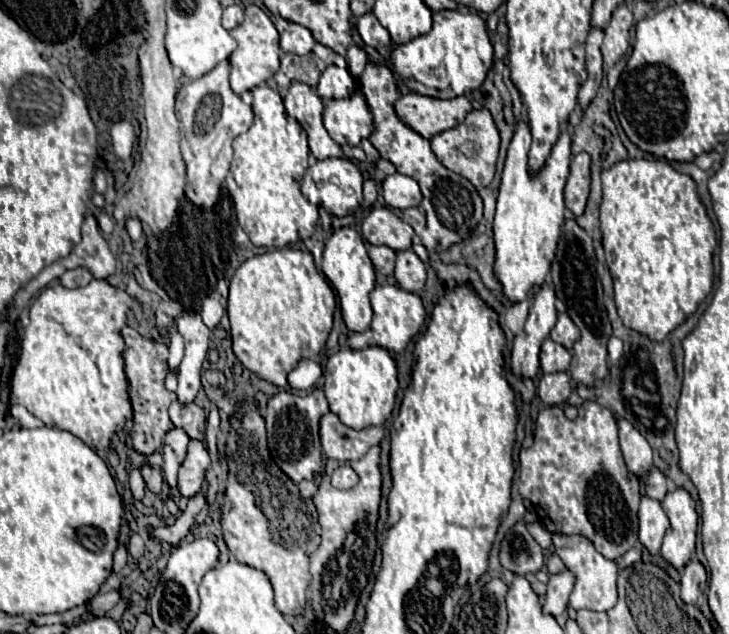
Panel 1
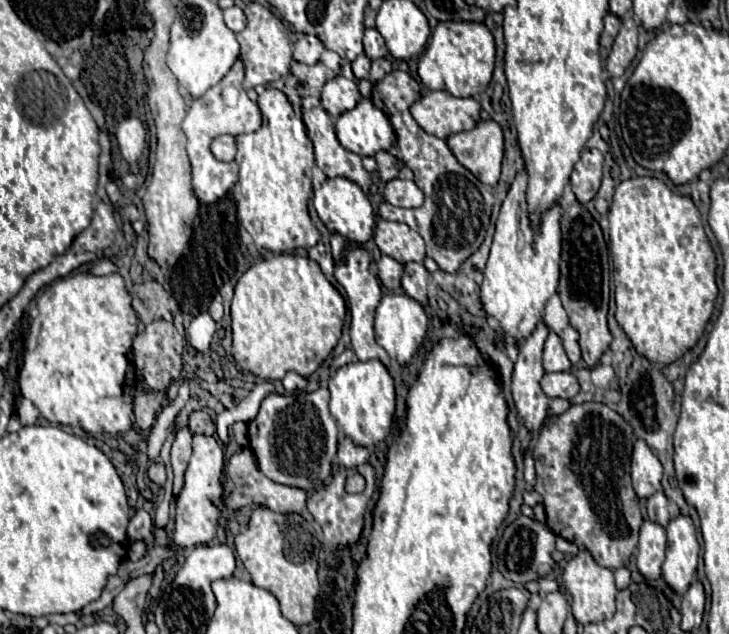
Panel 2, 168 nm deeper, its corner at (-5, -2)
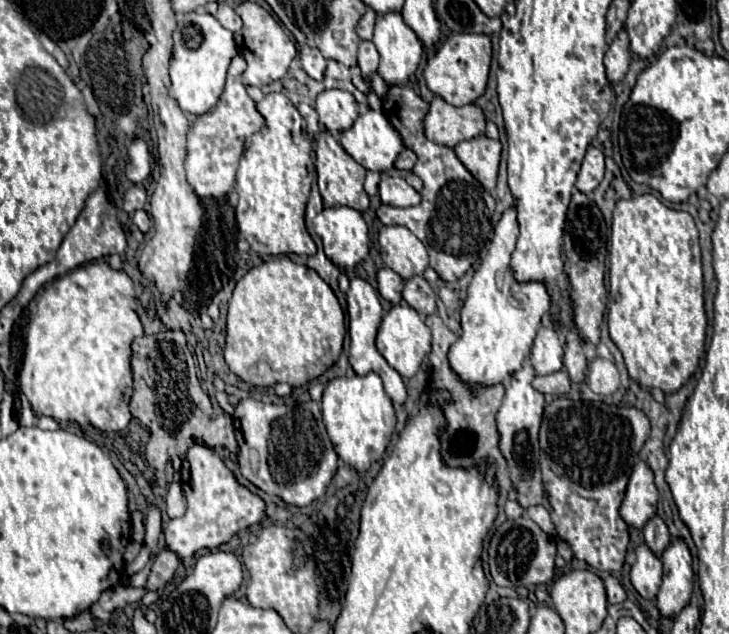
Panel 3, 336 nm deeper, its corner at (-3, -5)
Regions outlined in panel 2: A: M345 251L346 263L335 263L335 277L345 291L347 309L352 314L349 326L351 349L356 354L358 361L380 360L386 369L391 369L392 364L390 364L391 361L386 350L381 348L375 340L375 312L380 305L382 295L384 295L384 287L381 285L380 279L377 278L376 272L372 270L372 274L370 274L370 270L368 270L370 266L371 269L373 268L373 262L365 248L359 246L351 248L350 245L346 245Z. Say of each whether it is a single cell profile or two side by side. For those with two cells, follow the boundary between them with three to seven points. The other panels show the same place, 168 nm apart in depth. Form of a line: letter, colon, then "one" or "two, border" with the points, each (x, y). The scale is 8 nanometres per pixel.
A: one

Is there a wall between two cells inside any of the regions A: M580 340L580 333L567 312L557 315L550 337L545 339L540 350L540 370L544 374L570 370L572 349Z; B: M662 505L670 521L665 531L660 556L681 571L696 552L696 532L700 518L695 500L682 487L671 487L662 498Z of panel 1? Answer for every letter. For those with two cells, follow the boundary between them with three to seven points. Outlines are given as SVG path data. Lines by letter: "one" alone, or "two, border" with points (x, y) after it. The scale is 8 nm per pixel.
A: two, border (548, 338), (564, 345), (571, 351)
B: one

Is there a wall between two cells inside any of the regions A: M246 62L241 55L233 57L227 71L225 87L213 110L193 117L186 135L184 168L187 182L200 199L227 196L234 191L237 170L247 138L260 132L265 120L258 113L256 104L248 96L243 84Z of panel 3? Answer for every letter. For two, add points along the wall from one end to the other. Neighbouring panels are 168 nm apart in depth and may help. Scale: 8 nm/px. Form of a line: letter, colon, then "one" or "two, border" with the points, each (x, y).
A: one

